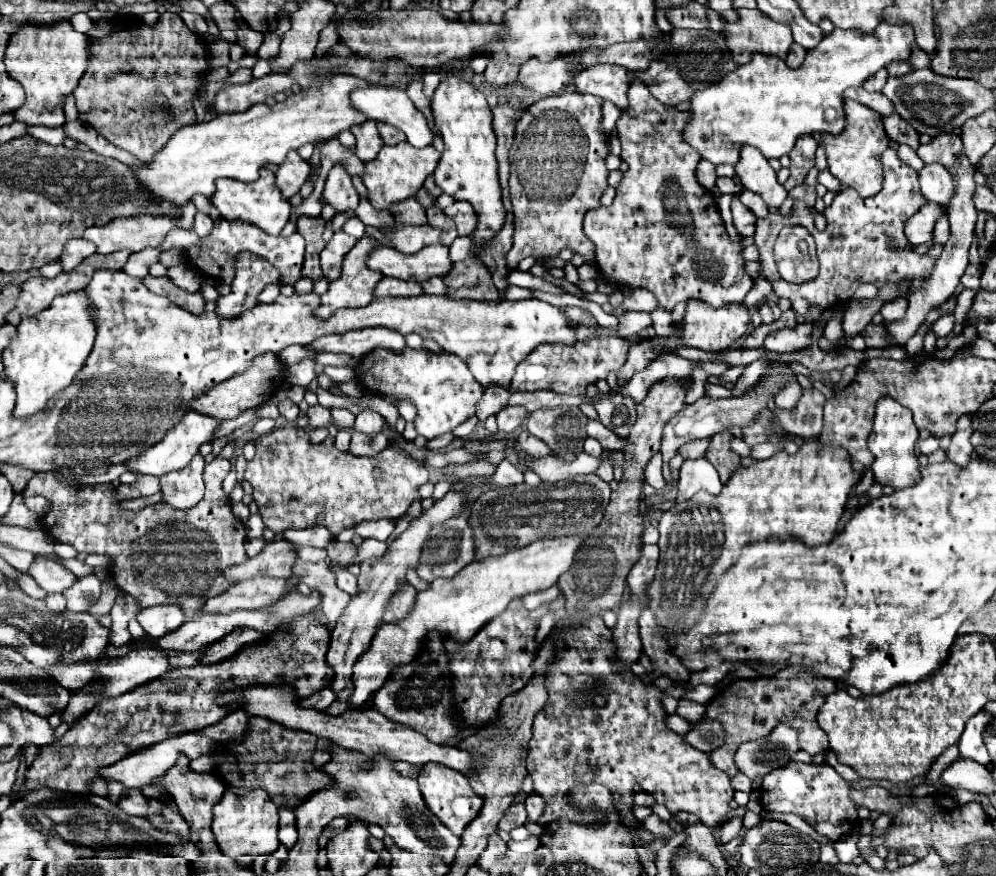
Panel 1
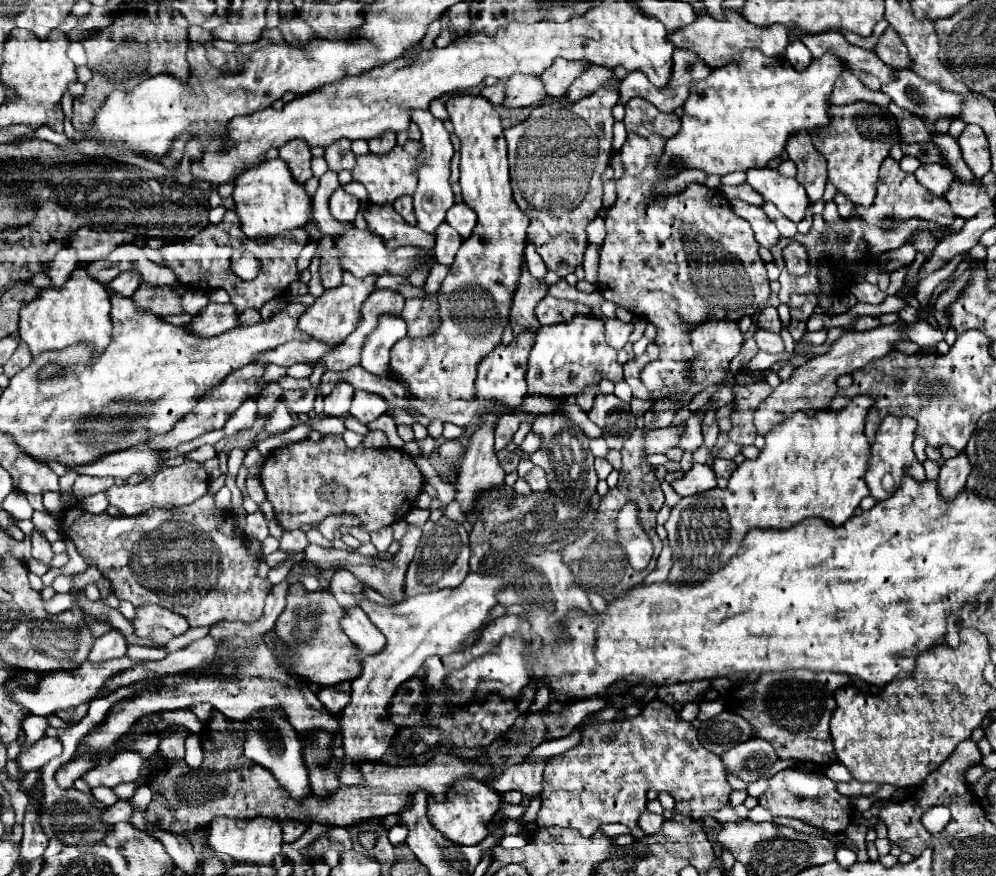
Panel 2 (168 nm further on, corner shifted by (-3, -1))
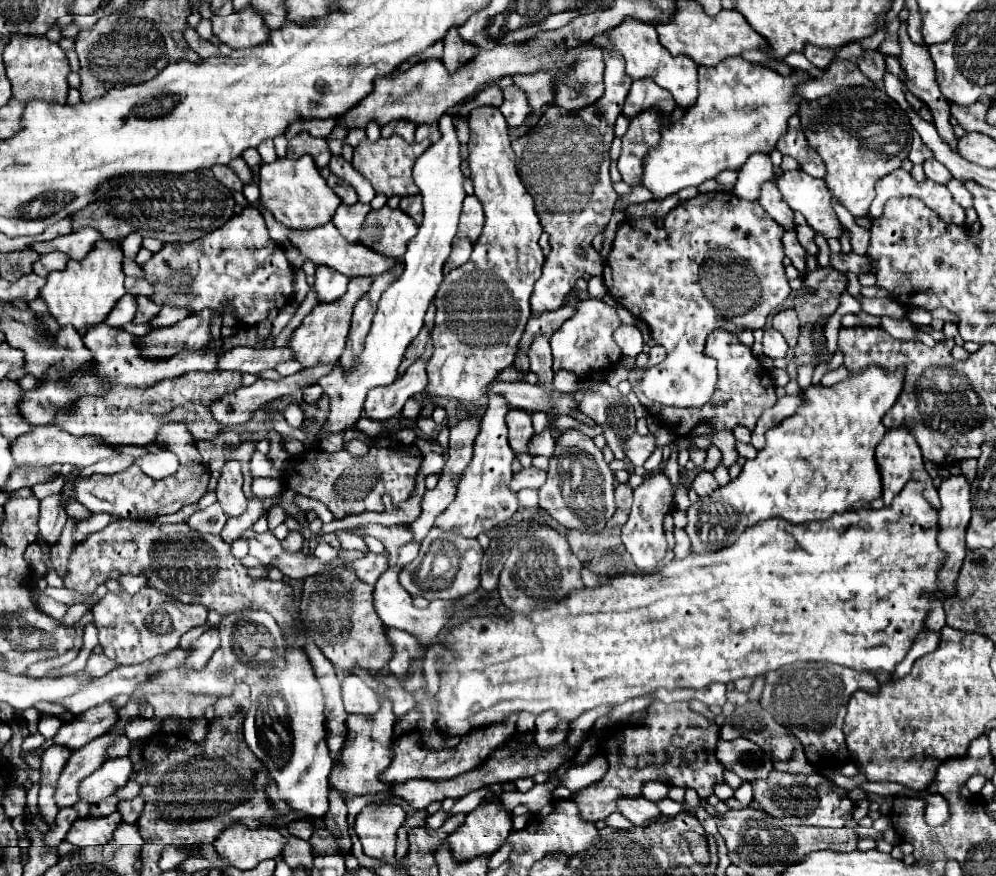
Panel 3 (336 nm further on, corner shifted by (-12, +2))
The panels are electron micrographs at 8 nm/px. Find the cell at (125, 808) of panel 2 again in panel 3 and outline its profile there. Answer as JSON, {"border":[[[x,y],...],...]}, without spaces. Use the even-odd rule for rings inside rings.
{"border":[[[117,811],[107,817],[77,819],[65,835],[65,841],[71,843],[75,849],[104,845],[110,841],[120,822],[121,816]]]}

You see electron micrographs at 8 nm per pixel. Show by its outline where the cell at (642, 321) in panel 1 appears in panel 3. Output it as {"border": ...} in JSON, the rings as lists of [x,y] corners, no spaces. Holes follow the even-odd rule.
{"border":[[[621,325],[614,332],[613,338],[621,347],[623,355],[627,355],[627,357],[637,357],[643,351],[643,335],[633,325]]]}

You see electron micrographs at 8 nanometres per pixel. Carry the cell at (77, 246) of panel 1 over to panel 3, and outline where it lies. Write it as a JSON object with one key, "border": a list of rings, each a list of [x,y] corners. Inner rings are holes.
{"border":[[[45,253],[41,255],[35,263],[33,263],[33,273],[37,273],[39,277],[47,277],[51,271],[61,271],[65,269],[65,263],[67,263],[69,257],[65,257],[65,253]]]}

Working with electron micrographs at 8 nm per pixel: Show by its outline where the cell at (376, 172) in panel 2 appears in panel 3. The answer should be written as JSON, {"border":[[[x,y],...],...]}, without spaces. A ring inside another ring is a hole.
{"border":[[[393,135],[393,137],[387,137],[387,139],[379,139],[375,143],[371,143],[369,139],[363,139],[355,151],[353,151],[353,161],[351,165],[373,185],[375,193],[381,193],[385,197],[393,197],[393,195],[399,195],[399,197],[405,197],[405,195],[417,195],[419,189],[411,177],[411,169],[413,169],[413,163],[415,159],[425,153],[425,149],[431,145],[429,139],[421,141],[421,143],[407,143],[405,139]]]}

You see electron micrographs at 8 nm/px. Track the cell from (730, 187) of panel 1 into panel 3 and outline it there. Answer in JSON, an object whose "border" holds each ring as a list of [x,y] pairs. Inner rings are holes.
{"border":[[[765,181],[761,185],[761,195],[757,199],[761,203],[761,207],[783,227],[783,229],[791,229],[795,231],[795,223],[793,223],[793,211],[789,209],[789,205],[783,201],[783,195],[777,191],[777,185],[773,181]]]}

